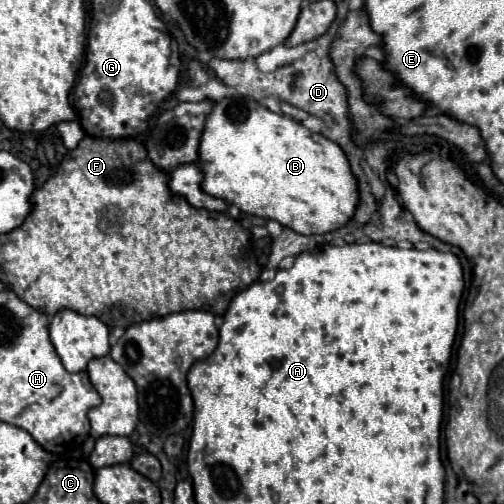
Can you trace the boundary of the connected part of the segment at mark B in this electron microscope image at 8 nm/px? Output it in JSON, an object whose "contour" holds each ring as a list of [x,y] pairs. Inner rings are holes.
{"contour":[[[228,97],[228,99],[222,99],[218,103],[212,105],[212,111],[208,113],[206,117],[206,123],[204,123],[204,131],[202,131],[202,137],[200,137],[200,147],[198,147],[198,161],[196,165],[202,169],[202,191],[216,197],[216,199],[222,199],[230,205],[236,205],[240,211],[244,213],[252,213],[252,215],[258,215],[258,217],[264,217],[264,219],[276,219],[278,223],[282,223],[284,227],[292,229],[292,231],[300,231],[302,235],[322,235],[322,233],[328,233],[328,231],[336,231],[340,229],[344,223],[348,223],[348,219],[354,215],[354,209],[356,209],[356,203],[358,203],[358,187],[356,187],[356,179],[352,177],[352,171],[350,171],[350,163],[346,159],[346,155],[342,153],[342,149],[326,139],[324,135],[320,133],[312,133],[310,129],[306,129],[302,123],[286,117],[286,115],[278,115],[278,113],[272,113],[270,109],[266,109],[264,105],[256,103],[254,99],[244,99],[244,97]]]}

